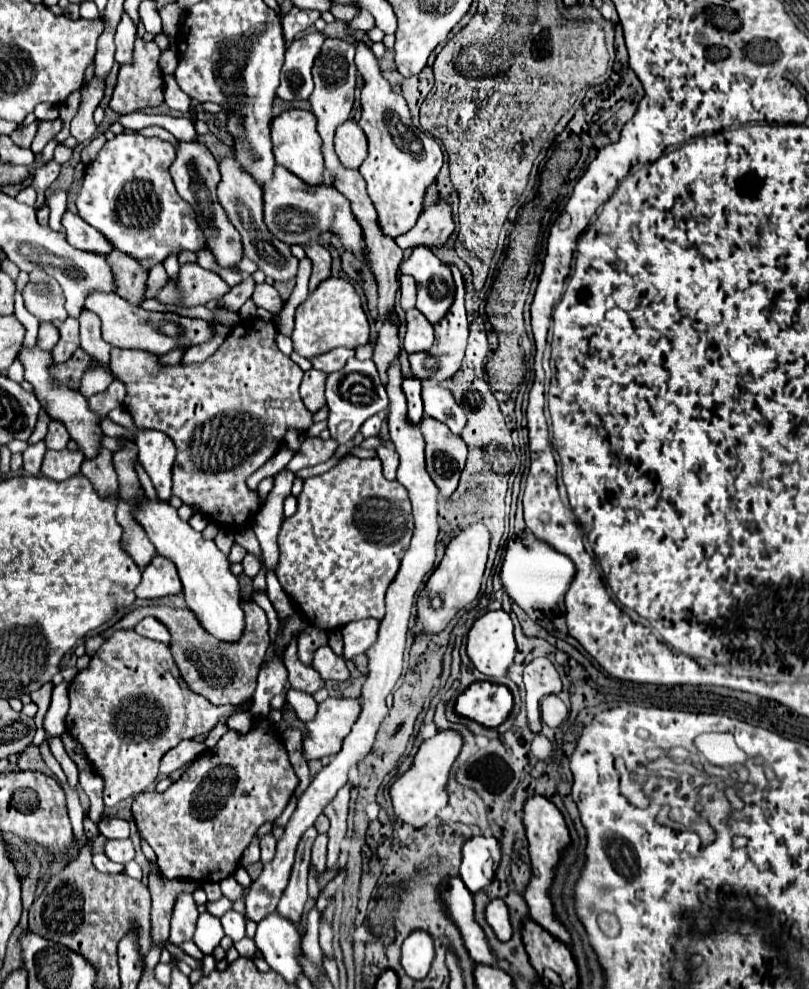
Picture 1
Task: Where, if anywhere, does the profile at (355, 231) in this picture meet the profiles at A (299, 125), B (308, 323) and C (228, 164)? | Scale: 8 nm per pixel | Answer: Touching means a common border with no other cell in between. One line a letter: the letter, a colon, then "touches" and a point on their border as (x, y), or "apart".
A: touches (300, 177)
B: apart
C: touches (265, 222)

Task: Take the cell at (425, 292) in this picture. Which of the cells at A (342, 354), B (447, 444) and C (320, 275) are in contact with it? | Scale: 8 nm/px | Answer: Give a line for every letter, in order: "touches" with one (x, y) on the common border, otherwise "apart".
A: apart
B: apart
C: apart

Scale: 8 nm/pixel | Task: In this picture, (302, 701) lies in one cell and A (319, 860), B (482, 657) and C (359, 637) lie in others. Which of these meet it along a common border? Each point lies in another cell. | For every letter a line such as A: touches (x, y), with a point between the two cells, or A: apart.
A: apart
B: apart
C: apart

